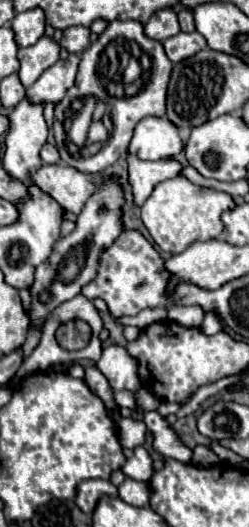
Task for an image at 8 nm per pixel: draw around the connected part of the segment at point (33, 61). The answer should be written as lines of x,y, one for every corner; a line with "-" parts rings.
43,35
35,45
31,47
19,47
19,79
25,85
25,89
29,89
29,85
33,85
33,81
37,81
37,77
41,77
41,73
45,69
49,69
53,63
59,61
59,51
61,45
53,39

